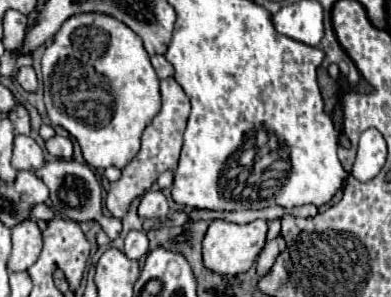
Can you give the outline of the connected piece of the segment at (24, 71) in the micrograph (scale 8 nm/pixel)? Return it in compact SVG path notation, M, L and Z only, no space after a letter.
M20 67L16 73L18 83L22 85L22 89L34 93L38 89L38 79L36 79L36 71L32 67Z

